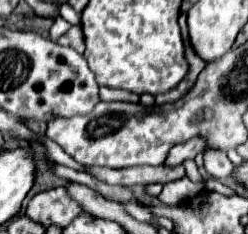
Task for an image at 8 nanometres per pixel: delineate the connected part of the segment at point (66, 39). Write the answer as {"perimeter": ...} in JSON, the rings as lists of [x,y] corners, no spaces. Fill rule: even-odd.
{"perimeter":[[[76,25],[72,27],[68,33],[64,33],[56,43],[60,45],[70,45],[72,49],[76,49],[78,53],[84,53],[84,37],[82,37],[82,29]]]}

